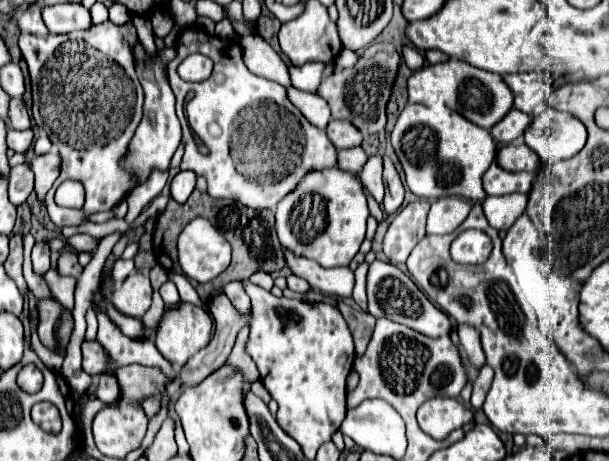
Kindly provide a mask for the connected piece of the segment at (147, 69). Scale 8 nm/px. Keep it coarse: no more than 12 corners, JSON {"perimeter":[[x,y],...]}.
{"perimeter":[[136,46],[144,118],[120,168],[144,184],[168,170],[182,140],[166,66]]}

